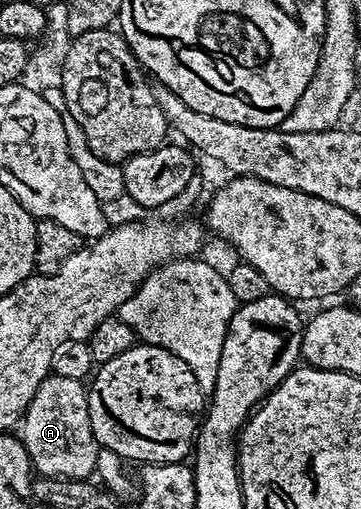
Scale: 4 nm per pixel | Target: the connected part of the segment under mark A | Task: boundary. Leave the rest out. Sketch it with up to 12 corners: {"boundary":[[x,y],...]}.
{"boundary":[[49,373],[18,437],[37,475],[82,482],[100,446],[81,380]]}

